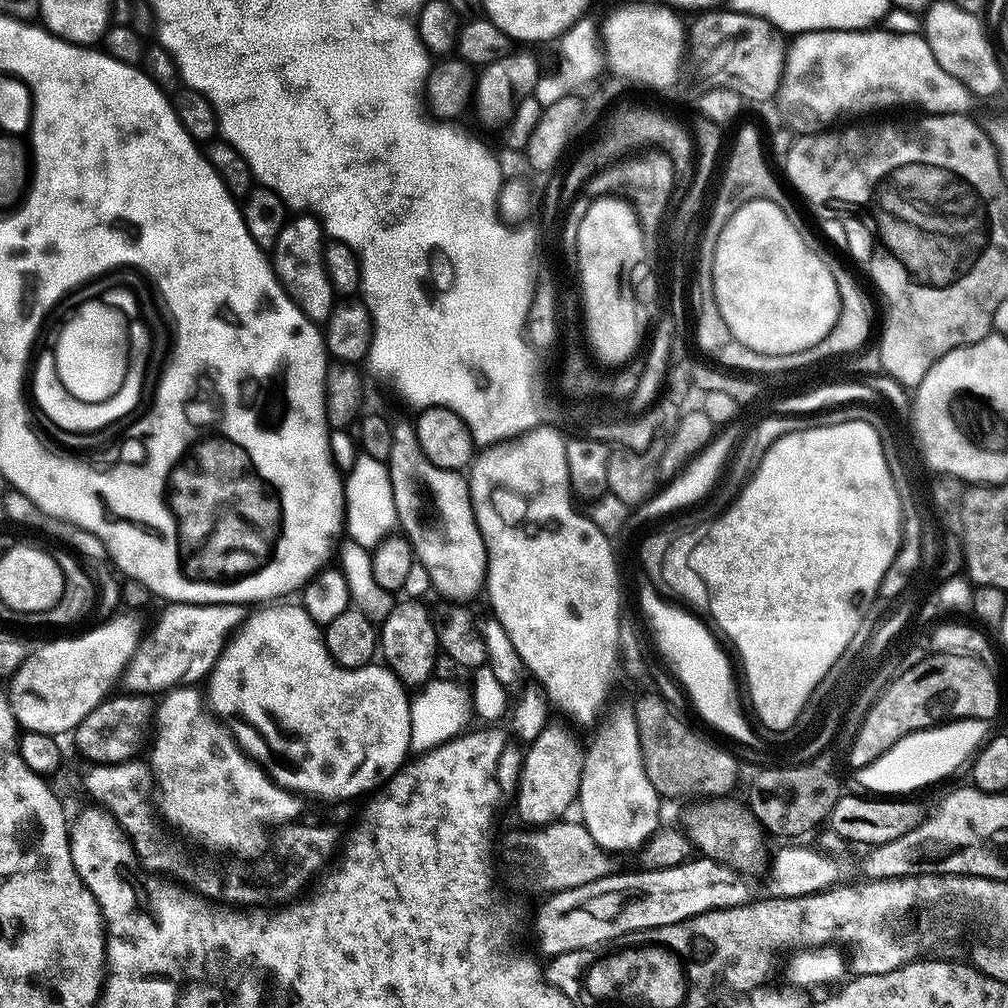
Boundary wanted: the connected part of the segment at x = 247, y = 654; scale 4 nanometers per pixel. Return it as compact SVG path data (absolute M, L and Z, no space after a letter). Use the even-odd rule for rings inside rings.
M288 602L273 603L271 606L263 607L266 609L256 613L253 617L251 615L225 645L223 654L218 658L218 662L213 666L206 680L206 685L208 684L206 696L211 707L221 717L229 716L229 718L224 718L230 721L230 731L236 737L237 744L253 760L263 765L268 775L281 788L287 788L289 791L298 794L305 794L304 792L306 792L314 796L322 796L326 800L348 800L351 796L360 796L363 792L370 791L371 788L378 787L377 789L379 789L381 785L391 780L404 767L410 756L412 747L410 742L410 710L412 705L409 689L401 684L397 676L383 663L373 662L361 668L344 668L341 664L336 663L334 657L328 653L321 625L314 623L310 614L306 614L306 610L299 603L284 603Z

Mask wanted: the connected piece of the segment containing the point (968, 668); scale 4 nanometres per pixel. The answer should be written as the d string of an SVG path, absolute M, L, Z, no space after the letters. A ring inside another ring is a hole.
M925 655L906 673L896 675L873 702L856 736L849 743L852 744L848 748L849 769L870 766L899 739L916 731L962 719L995 721L996 711L1000 708L1000 688L996 685L996 674L973 656Z

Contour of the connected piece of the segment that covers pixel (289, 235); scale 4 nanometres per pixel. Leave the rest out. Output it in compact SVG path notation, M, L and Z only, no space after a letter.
M296 214L285 224L282 234L278 234L278 242L270 256L276 277L284 285L285 292L306 318L317 322L327 321L334 307L332 283L324 268L325 243L323 223L311 214Z

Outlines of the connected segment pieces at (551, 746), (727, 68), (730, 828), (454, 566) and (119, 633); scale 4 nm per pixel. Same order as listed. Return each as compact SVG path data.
M549 724L542 730L542 734L538 734L538 738L534 738L527 745L528 753L524 756L524 765L520 768L520 789L516 792L516 812L520 815L519 822L524 826L545 826L547 824L552 824L556 821L559 821L561 818L567 817L569 814L568 807L575 805L577 803L577 796L579 794L579 784L580 779L582 778L582 770L583 770L583 760L585 755L585 749L583 747L580 748L579 744L562 728L555 726L555 724Z
M714 11L697 15L700 17L690 24L690 56L696 59L701 74L708 76L707 83L726 86L748 102L773 99L784 77L786 40L780 29L748 12Z
M720 798L715 802L708 802L705 808L697 812L688 811L684 816L682 825L685 836L690 844L709 860L716 860L719 864L725 864L727 868L733 868L741 874L750 874L758 871L764 864L764 839L766 833L764 827L758 822L758 818L744 811L743 803L734 802L732 798Z
M411 423L391 425L390 458L386 461L394 490L396 519L412 546L415 559L428 571L432 584L448 600L466 600L485 587L488 551L476 525L467 479L459 471L434 466L418 446Z
M124 615L128 616L112 616L81 636L52 640L37 652L29 651L26 662L6 685L12 713L24 732L63 737L63 732L71 733L90 710L109 699L111 688L121 683L142 641L135 615Z

